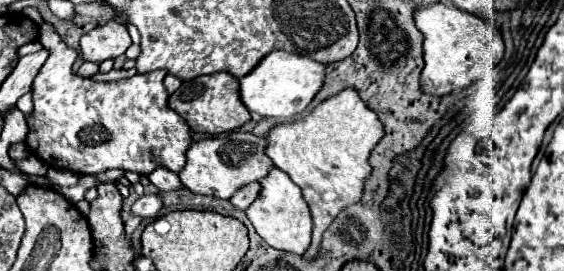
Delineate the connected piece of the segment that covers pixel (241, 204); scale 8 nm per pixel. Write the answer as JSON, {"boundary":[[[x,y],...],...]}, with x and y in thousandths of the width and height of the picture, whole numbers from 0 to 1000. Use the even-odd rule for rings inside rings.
{"boundary":[[[443,672],[429,686],[422,708],[415,708],[415,723],[408,731],[408,753],[422,775],[436,775],[450,745],[454,723],[457,723],[457,672]]]}

